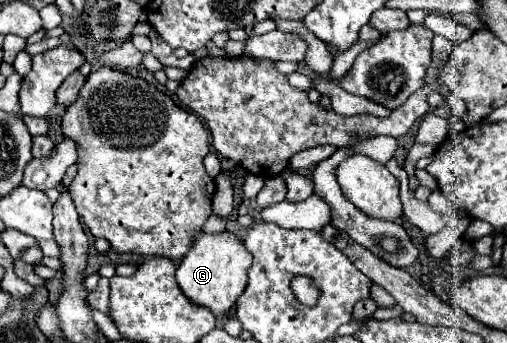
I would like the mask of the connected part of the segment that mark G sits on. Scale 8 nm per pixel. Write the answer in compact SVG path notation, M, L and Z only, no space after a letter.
M200 232L200 236L196 236L194 246L182 258L176 270L176 282L182 294L192 304L208 308L216 318L226 318L228 312L234 308L236 298L246 288L246 272L250 264L252 256L248 256L248 250L232 232L222 232L222 234Z

